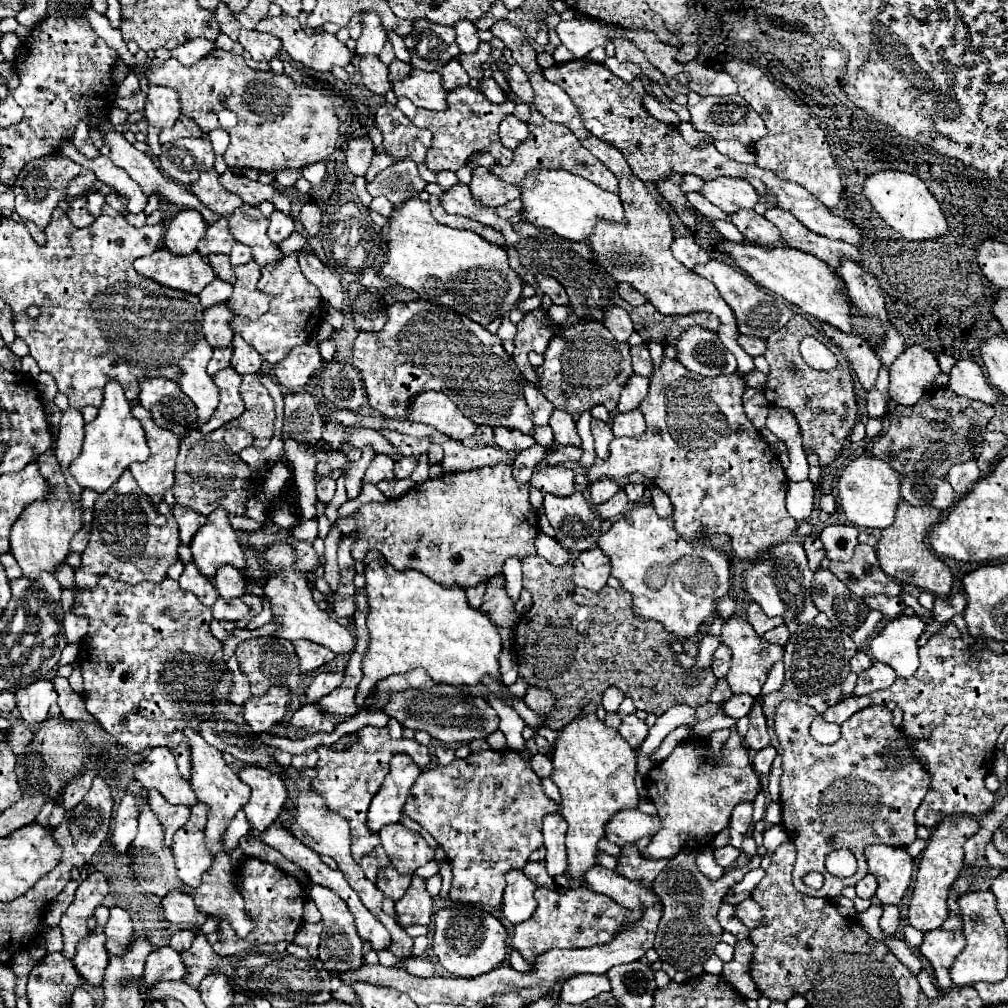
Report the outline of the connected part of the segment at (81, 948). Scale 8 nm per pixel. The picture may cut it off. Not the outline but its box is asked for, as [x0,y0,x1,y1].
[73,933,109,987]

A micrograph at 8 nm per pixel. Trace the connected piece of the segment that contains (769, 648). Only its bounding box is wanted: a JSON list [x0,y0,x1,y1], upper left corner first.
[721,615,783,697]

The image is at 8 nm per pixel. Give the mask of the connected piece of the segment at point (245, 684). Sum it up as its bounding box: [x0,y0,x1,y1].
[227,657,251,707]

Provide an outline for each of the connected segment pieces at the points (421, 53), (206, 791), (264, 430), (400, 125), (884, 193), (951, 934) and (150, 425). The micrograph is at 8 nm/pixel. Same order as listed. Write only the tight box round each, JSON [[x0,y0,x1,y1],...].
[[405,19,461,71],[183,729,249,857],[231,375,273,449],[375,105,433,165],[863,171,949,241],[919,929,965,991],[129,405,179,503]]

